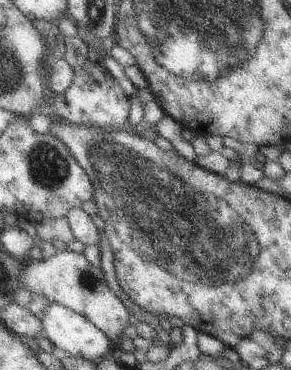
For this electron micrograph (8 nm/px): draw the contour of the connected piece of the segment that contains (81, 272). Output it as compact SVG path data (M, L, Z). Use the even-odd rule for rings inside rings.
M58 250L55 254L41 261L33 258L27 260L25 269L19 276L22 287L31 293L37 292L45 295L50 303L67 306L84 315L95 324L97 329L106 333L111 341L119 344L131 329L130 312L107 285L103 270L93 266L84 254L69 250Z

